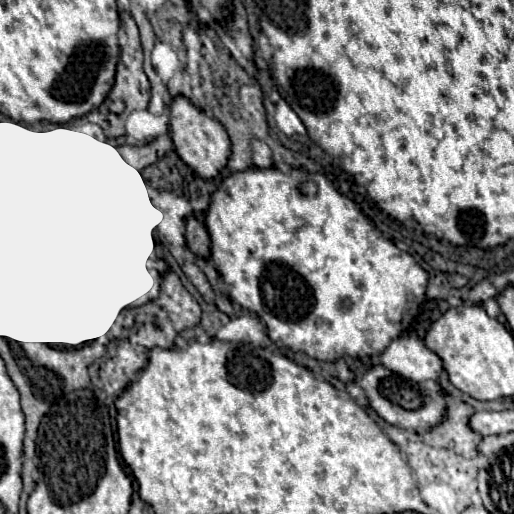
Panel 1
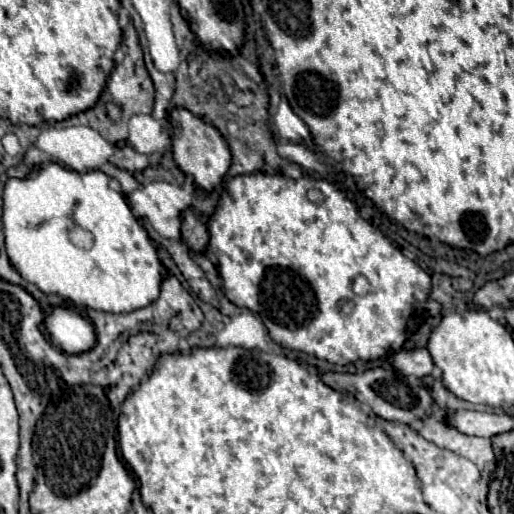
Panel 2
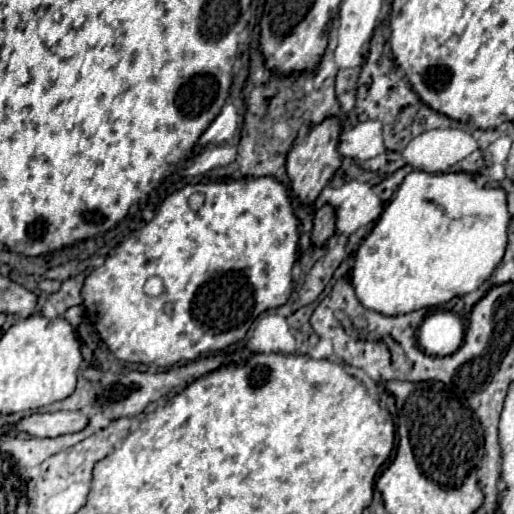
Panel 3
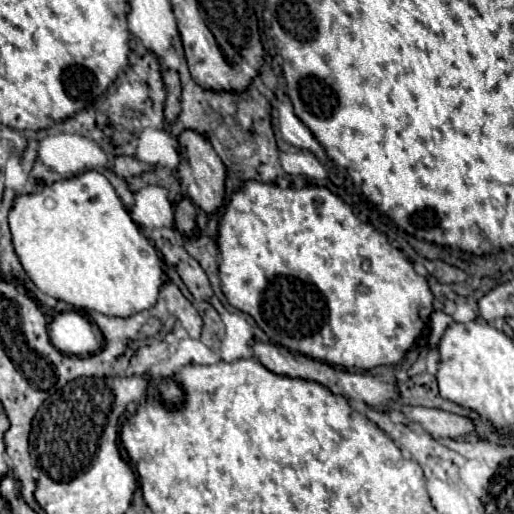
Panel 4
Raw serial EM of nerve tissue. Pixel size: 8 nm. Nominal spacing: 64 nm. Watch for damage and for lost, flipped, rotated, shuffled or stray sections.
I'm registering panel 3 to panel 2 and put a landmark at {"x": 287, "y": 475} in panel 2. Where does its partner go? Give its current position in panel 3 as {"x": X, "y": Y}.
{"x": 226, "y": 475}

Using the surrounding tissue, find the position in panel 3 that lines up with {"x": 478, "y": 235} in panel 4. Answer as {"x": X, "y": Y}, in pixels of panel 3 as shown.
{"x": 35, "y": 235}

